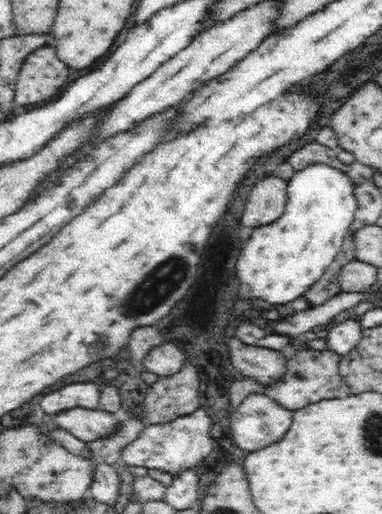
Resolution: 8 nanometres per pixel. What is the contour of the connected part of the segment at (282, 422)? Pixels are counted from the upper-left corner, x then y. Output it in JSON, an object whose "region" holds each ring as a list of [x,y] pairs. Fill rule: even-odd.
{"region":[[[263,393],[247,395],[244,401],[235,408],[236,411],[230,413],[230,431],[232,431],[234,443],[238,447],[242,447],[242,451],[246,451],[246,453],[277,443],[292,425],[293,412],[281,407],[279,403],[272,401]]]}

